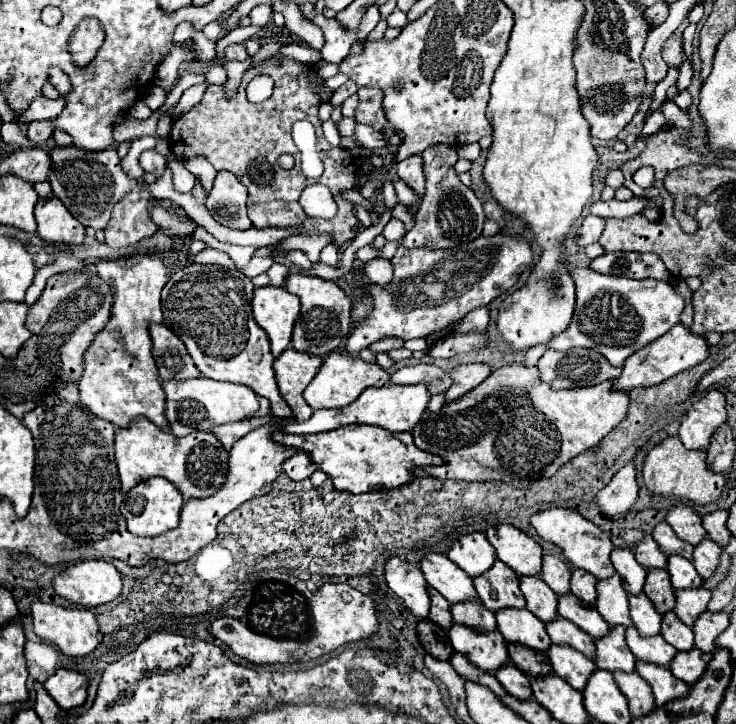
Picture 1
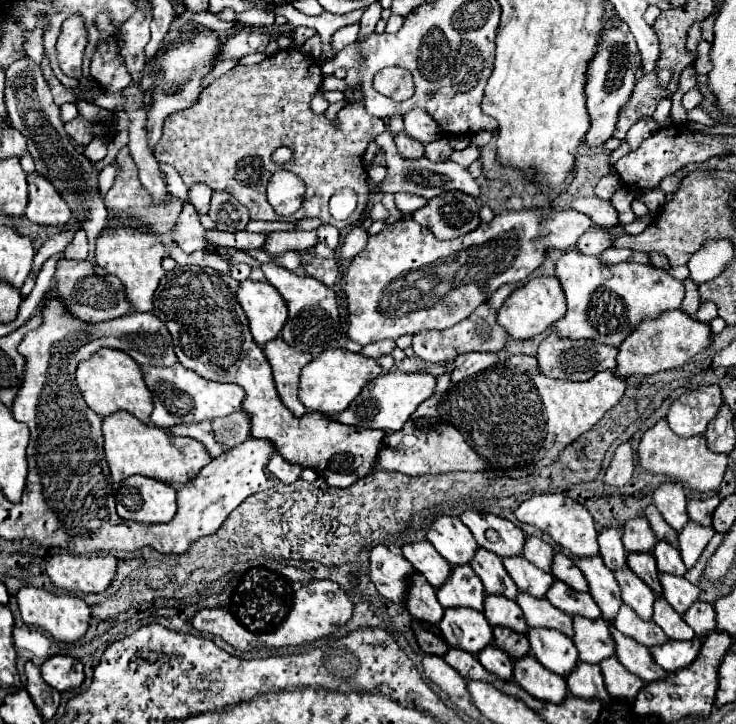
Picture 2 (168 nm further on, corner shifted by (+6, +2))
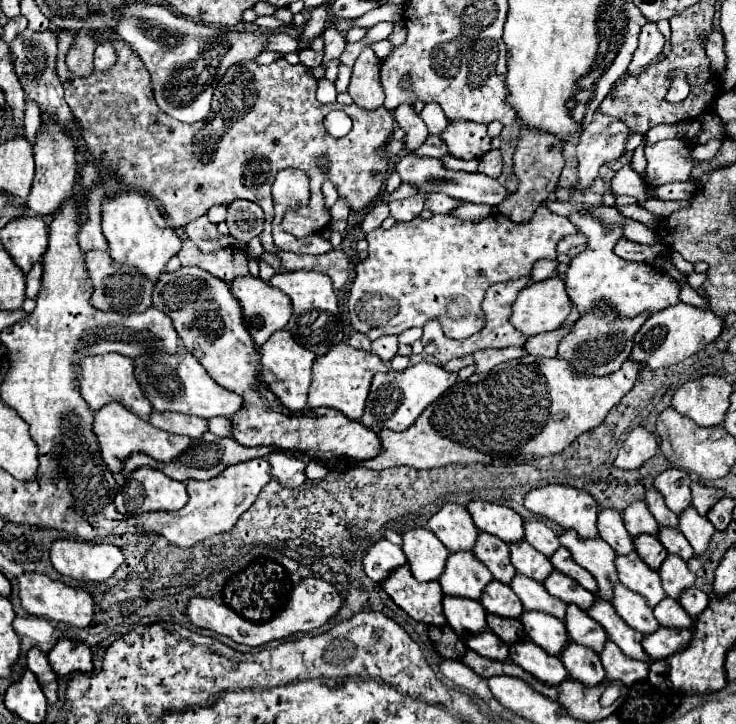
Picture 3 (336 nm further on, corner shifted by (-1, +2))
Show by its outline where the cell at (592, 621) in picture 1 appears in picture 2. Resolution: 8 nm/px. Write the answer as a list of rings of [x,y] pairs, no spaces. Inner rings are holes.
[[[555,581],[549,587],[545,597],[549,599],[551,605],[565,611],[567,615],[581,615],[581,617],[587,617],[587,619],[601,617],[599,607],[597,607],[597,603],[593,601],[593,597],[589,593],[579,593],[563,581]]]

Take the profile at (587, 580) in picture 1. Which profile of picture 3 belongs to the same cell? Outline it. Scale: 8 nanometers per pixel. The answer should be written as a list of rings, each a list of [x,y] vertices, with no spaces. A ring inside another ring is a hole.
[[[560,547],[560,549],[550,557],[550,561],[552,561],[552,565],[554,565],[556,571],[572,577],[572,579],[578,581],[584,589],[596,593],[596,579],[594,579],[584,567],[580,567],[580,565],[572,559],[572,555],[570,555],[570,551],[568,551],[566,547]]]

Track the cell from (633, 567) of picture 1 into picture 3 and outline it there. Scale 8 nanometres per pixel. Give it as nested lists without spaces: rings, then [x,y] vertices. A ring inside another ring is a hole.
[[[602,509],[598,513],[598,531],[600,537],[618,553],[618,555],[628,555],[634,551],[632,537],[628,537],[628,531],[624,527],[622,515],[614,509]]]

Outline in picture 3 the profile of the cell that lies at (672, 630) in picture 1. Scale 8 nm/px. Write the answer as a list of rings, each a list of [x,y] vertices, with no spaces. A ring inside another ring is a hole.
[[[664,597],[654,607],[654,617],[658,619],[662,627],[670,627],[670,629],[692,629],[694,627],[694,619],[672,597]]]

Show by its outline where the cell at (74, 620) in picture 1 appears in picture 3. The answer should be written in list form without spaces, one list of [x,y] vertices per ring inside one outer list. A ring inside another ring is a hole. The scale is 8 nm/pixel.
[[[22,573],[18,577],[18,585],[20,585],[20,601],[22,601],[22,607],[26,609],[28,615],[68,623],[74,627],[88,627],[92,623],[94,599],[88,591],[70,587],[62,581],[52,581],[50,577],[44,577],[38,573]]]

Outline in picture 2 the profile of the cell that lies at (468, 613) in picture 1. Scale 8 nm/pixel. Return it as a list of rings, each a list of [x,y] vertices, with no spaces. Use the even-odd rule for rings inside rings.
[[[469,563],[451,569],[447,581],[437,589],[437,599],[443,607],[471,607],[481,611],[485,589]]]

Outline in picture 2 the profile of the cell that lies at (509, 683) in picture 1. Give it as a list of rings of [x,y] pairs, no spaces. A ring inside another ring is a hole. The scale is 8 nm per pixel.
[[[487,645],[481,653],[477,653],[477,659],[481,661],[481,665],[483,665],[487,671],[495,673],[497,677],[501,677],[501,679],[511,679],[513,659],[511,659],[505,651],[497,649],[495,645]]]

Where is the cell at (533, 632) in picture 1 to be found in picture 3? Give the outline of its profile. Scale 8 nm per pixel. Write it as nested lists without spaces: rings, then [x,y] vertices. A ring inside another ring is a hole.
[[[490,581],[490,585],[484,589],[480,603],[484,609],[498,617],[508,619],[520,619],[524,613],[524,607],[520,605],[520,599],[512,593],[512,589],[500,581]]]

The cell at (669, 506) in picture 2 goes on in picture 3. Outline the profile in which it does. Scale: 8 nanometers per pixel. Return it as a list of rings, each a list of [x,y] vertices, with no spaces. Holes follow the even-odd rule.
[[[668,469],[654,479],[654,487],[662,493],[664,503],[676,515],[690,507],[690,477],[686,471]]]

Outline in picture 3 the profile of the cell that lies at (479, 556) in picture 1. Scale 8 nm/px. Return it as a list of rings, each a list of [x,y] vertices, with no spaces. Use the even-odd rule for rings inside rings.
[[[446,503],[438,513],[434,513],[428,521],[428,527],[450,553],[472,551],[480,533],[466,507],[456,503]]]

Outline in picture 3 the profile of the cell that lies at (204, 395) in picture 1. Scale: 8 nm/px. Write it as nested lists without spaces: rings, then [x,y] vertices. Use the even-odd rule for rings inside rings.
[[[184,347],[178,349],[176,355],[168,353],[156,353],[156,355],[142,355],[134,359],[136,367],[136,379],[144,391],[144,395],[150,399],[152,407],[160,413],[164,411],[176,411],[176,413],[186,413],[186,415],[196,415],[196,417],[232,417],[234,413],[240,411],[244,399],[238,393],[232,393],[224,387],[220,387],[208,371],[198,363],[198,359],[188,353]]]

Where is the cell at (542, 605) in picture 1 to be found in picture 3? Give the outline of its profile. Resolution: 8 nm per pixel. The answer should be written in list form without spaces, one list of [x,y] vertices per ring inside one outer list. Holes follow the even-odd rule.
[[[520,541],[510,545],[510,555],[512,555],[512,565],[518,573],[542,583],[544,577],[548,577],[548,573],[552,573],[552,563],[548,557],[544,557],[542,553],[538,553],[530,543]]]

